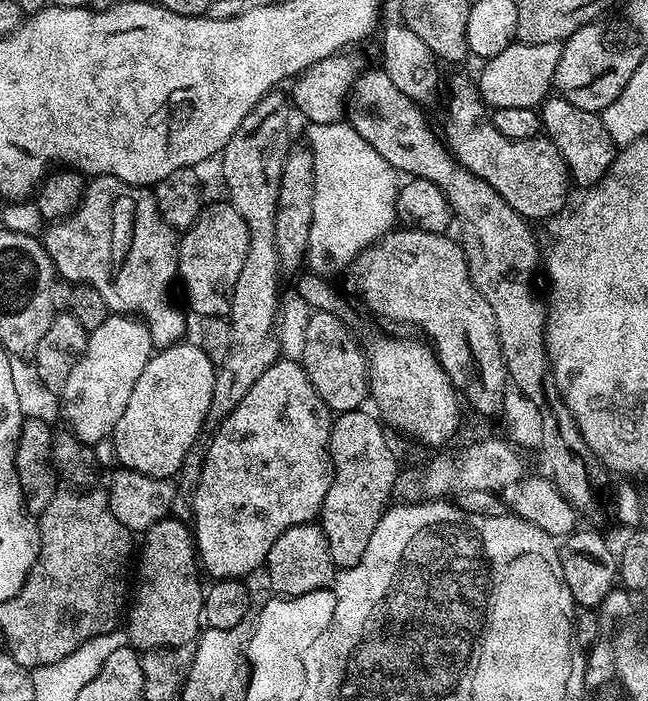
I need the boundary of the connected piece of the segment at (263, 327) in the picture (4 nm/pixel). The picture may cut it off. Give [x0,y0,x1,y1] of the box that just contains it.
[207,91,294,424]

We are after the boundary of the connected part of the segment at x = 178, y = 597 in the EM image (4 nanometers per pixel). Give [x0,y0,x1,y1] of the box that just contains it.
[126,518,206,650]

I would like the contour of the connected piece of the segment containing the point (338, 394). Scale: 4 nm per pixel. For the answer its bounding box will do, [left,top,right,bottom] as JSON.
[299,312,370,413]

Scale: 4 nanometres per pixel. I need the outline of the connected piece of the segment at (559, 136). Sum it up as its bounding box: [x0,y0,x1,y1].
[539,94,618,190]

